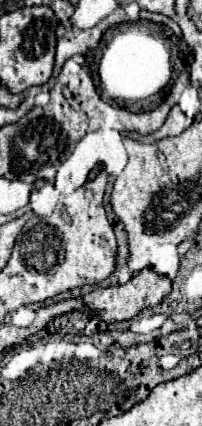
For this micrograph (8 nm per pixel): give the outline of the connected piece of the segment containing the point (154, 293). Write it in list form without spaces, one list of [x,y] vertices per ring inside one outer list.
[[[144,268],[140,270],[136,276],[132,276],[130,282],[122,284],[122,286],[110,286],[110,288],[98,288],[94,292],[90,292],[84,302],[90,310],[94,310],[96,314],[102,316],[104,322],[112,324],[112,322],[124,322],[124,320],[130,320],[134,316],[138,316],[144,308],[150,308],[150,306],[156,306],[162,302],[164,296],[170,294],[170,288],[172,288],[172,282],[166,278],[166,276],[160,276],[156,274],[152,268]]]

